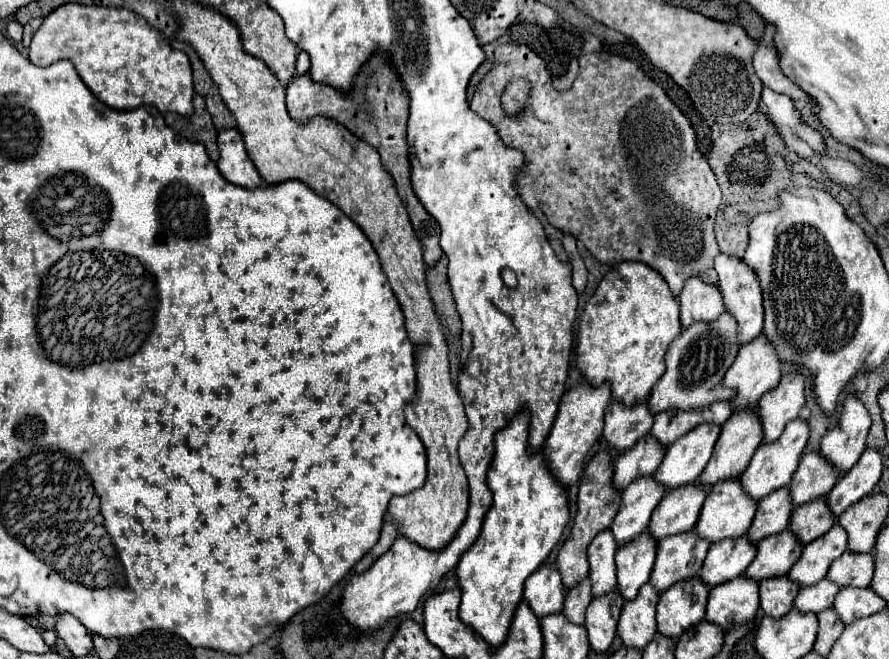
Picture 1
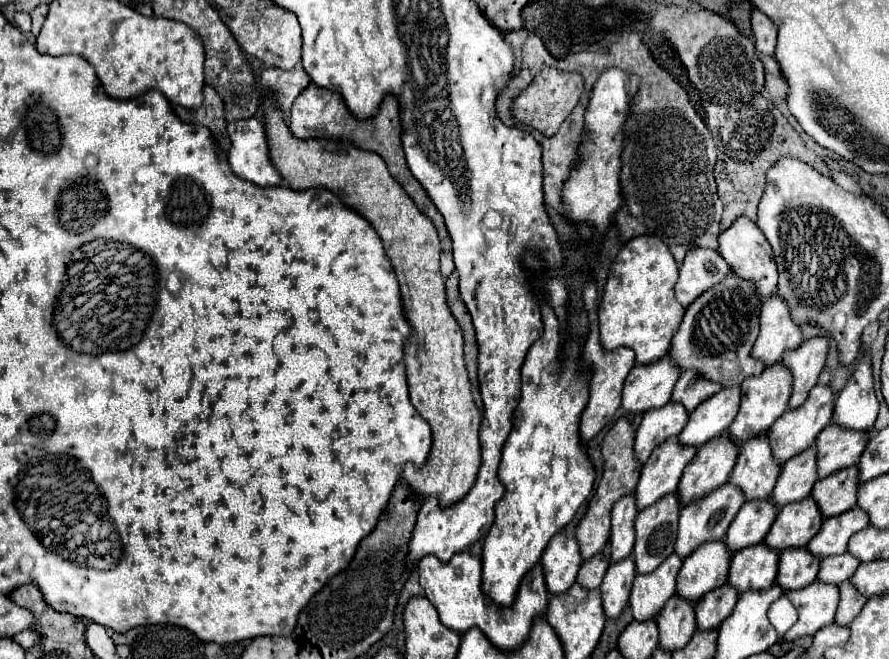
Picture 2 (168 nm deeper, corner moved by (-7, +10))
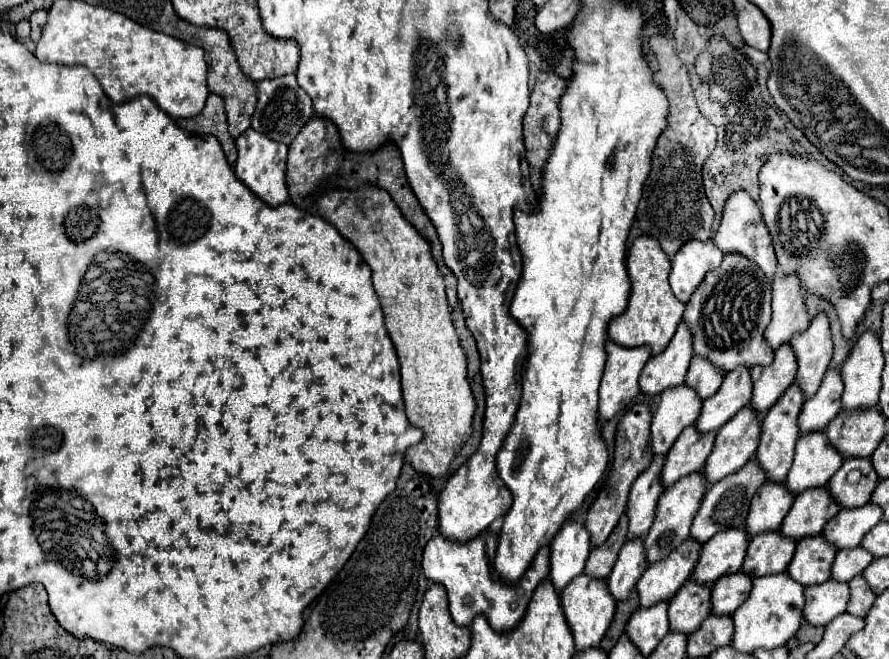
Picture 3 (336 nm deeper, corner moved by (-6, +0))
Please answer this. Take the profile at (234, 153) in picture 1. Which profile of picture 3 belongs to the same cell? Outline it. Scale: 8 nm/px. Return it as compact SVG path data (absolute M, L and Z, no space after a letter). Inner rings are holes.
M247 129L241 137L237 137L237 163L235 163L235 175L257 195L261 197L267 205L279 207L289 201L287 193L287 181L285 181L285 161L287 161L287 145L281 145L267 135L257 133L255 129Z

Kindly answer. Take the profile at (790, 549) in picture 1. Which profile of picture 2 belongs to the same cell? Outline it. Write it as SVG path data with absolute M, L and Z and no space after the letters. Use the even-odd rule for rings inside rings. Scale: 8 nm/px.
M806 497L802 503L792 503L790 507L782 507L782 511L778 511L764 543L774 551L806 547L806 543L818 533L822 521L818 507L814 507L814 503Z

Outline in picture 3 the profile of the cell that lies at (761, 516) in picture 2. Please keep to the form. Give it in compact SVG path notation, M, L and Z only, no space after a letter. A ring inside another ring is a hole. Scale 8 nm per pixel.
M765 481L751 501L749 517L745 523L745 529L749 531L749 535L779 529L793 501L795 501L795 495L785 487L785 483Z

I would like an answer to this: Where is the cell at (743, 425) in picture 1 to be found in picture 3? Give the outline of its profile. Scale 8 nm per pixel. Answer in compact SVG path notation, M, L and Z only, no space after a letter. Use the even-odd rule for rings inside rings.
M783 343L775 351L771 365L757 365L751 369L753 379L753 397L751 405L759 413L767 413L773 403L785 393L785 389L795 381L797 375L797 357L789 343Z

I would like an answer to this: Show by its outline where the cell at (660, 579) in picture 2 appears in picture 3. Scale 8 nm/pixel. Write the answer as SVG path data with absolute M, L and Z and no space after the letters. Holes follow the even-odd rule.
M685 539L685 543L669 553L667 559L649 565L637 583L643 607L671 599L673 593L677 593L677 589L693 575L699 561L699 547L701 543L697 543L697 539Z

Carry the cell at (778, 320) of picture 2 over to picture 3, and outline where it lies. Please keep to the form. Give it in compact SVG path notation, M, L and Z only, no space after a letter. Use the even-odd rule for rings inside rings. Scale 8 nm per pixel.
M777 273L773 279L773 319L765 331L767 343L777 349L787 343L793 333L807 329L809 311L805 305L805 291L797 273Z

